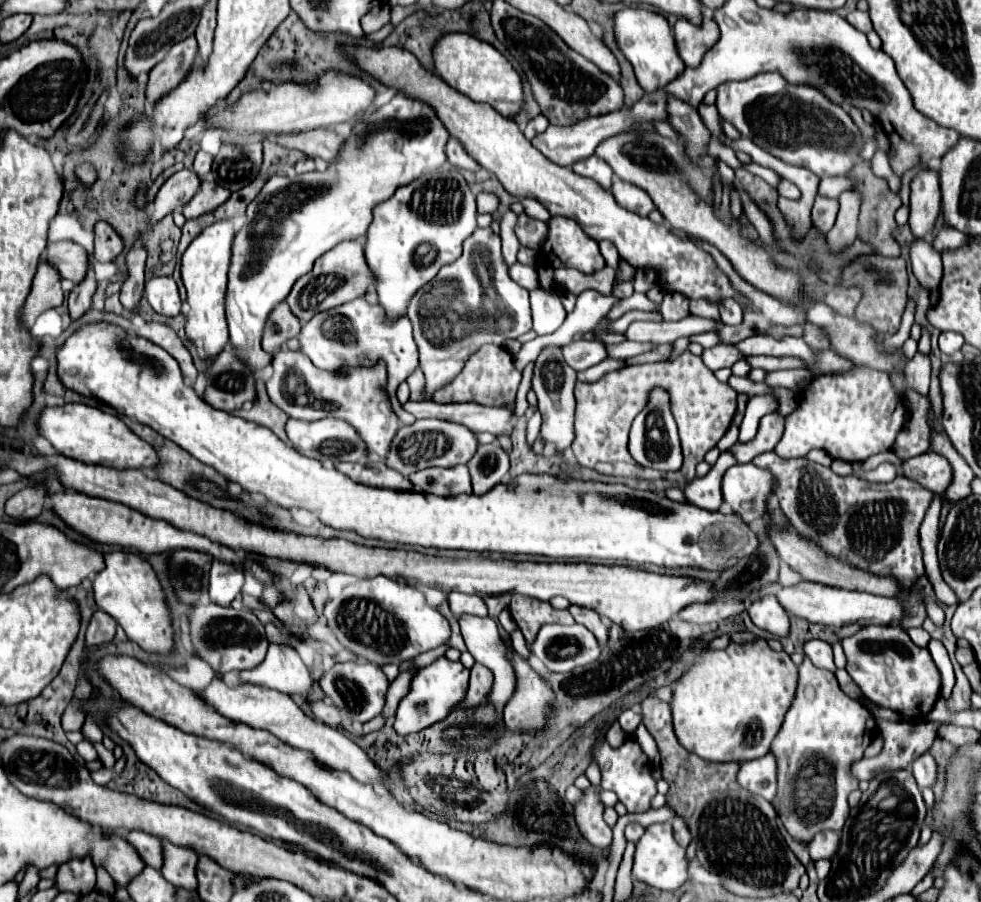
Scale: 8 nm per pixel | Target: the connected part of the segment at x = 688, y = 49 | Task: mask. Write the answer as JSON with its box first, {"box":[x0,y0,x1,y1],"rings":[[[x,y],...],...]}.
{"box":[673,17,719,67],"rings":[[[705,17],[701,25],[689,23],[689,19],[677,19],[673,31],[679,55],[687,67],[699,67],[705,51],[719,39],[719,27],[711,17]]]}

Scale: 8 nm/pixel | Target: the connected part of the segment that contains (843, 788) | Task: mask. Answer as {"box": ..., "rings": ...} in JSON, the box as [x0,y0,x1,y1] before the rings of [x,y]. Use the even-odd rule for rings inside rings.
{"box":[771,659,877,843],"rings":[[[809,659],[799,667],[799,685],[795,701],[785,717],[783,727],[771,743],[777,759],[777,799],[773,807],[789,835],[799,843],[809,843],[819,831],[841,831],[849,817],[847,797],[859,787],[849,775],[849,765],[863,757],[865,747],[877,735],[877,723],[871,711],[847,697],[833,673],[817,669]],[[869,721],[869,729],[867,729]]]}

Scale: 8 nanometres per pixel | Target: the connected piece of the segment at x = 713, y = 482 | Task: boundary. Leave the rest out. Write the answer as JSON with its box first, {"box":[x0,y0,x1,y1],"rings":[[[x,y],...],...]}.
{"box":[683,451,737,511],"rings":[[[723,451],[715,463],[715,467],[701,479],[691,481],[683,491],[689,503],[697,505],[697,507],[705,507],[707,511],[719,511],[719,507],[723,505],[723,495],[721,495],[721,479],[723,473],[735,465],[737,459],[731,451]]]}

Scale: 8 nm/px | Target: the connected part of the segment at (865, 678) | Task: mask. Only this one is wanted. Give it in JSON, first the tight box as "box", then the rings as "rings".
{"box":[841,625,941,719],"rings":[[[867,625],[859,633],[841,641],[847,655],[847,673],[861,687],[863,695],[907,719],[925,719],[935,707],[941,691],[941,673],[929,649],[917,647],[899,625]]]}

